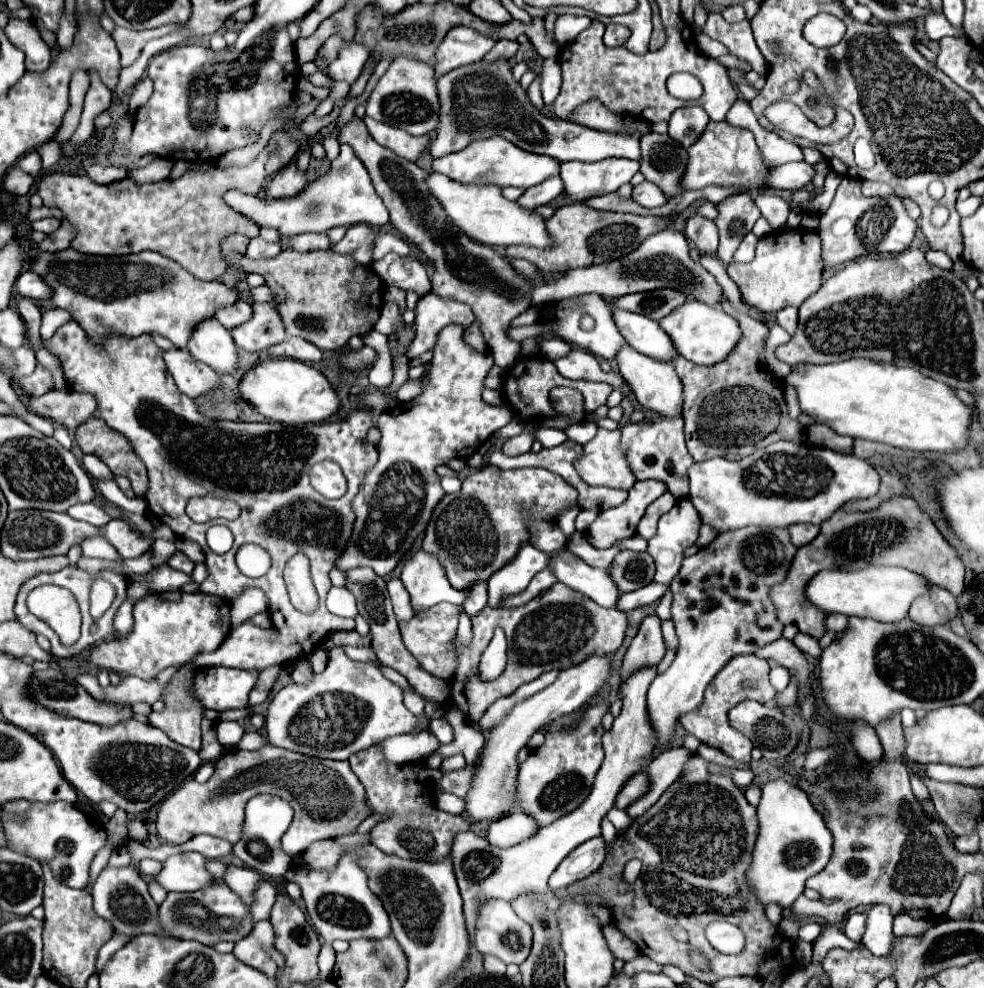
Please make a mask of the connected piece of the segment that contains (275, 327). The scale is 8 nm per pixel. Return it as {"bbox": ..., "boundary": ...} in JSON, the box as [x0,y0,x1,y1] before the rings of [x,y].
{"bbox":[232,304,286,352],"boundary":[[[252,304],[254,316],[232,330],[232,338],[238,348],[246,352],[260,352],[268,346],[280,344],[286,340],[284,322],[272,304]]]}

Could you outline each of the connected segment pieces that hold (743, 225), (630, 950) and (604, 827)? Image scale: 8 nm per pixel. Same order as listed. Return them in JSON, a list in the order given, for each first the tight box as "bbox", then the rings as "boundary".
[{"bbox":[714,194,762,264],"boundary":[[[732,194],[718,204],[718,218],[714,220],[720,230],[720,246],[716,256],[730,264],[744,234],[748,234],[754,222],[762,216],[750,194]]]},{"bbox":[604,922,640,962],"boundary":[[[610,922],[608,926],[604,926],[604,934],[606,934],[606,942],[608,942],[608,946],[610,946],[610,950],[614,952],[616,958],[628,962],[628,960],[640,956],[636,944],[634,944],[628,936],[624,936],[624,934],[616,928],[614,922]]]},{"bbox":[601,816,617,850],"boundary":[[[605,816],[602,820],[601,824],[601,835],[604,838],[606,842],[606,848],[610,850],[610,846],[612,846],[612,842],[617,837],[616,829],[614,828],[613,824],[608,820],[608,818]]]}]

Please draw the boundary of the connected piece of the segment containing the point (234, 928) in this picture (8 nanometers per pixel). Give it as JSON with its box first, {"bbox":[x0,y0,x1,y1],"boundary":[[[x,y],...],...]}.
{"bbox":[160,884,252,946],"boundary":[[[212,884],[196,892],[170,892],[160,906],[160,920],[172,938],[198,940],[206,946],[218,944],[222,940],[238,942],[246,938],[252,930],[252,916],[236,892],[226,884]]]}

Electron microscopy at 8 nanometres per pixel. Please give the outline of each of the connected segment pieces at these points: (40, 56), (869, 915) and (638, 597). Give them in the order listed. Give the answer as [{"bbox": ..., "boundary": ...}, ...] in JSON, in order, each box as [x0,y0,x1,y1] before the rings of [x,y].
[{"bbox":[4,18,52,72],"boundary":[[[10,18],[8,26],[4,30],[6,30],[10,42],[26,54],[26,70],[44,72],[50,66],[52,52],[50,52],[48,44],[42,40],[42,36],[32,20]]]},{"bbox":[864,904,898,956],"boundary":[[[876,904],[866,912],[866,932],[864,932],[864,946],[874,956],[888,956],[890,948],[894,948],[894,940],[898,936],[892,932],[892,912],[884,904]]]},{"bbox":[618,582,668,612],"boundary":[[[652,582],[640,590],[634,590],[634,592],[626,592],[620,596],[618,600],[618,610],[624,610],[624,612],[630,612],[634,608],[640,608],[640,606],[648,606],[656,600],[660,600],[664,596],[664,592],[668,590],[666,584],[658,584],[658,582]]]}]

